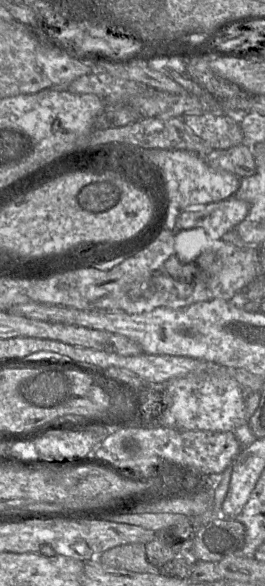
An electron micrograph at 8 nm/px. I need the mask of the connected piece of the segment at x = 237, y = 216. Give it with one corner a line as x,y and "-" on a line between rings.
235,196
203,206
191,206
181,211
176,229
202,228
211,238
222,239
242,222
249,212
249,204

